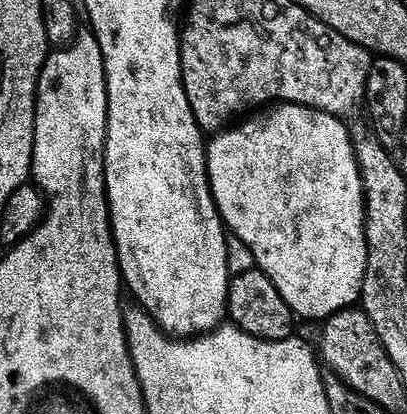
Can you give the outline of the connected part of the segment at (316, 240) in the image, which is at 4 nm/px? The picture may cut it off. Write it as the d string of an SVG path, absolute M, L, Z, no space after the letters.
M280 104L277 105L277 110L272 110L269 114L264 114L261 118L252 118L249 122L244 122L241 126L236 126L233 130L224 128L215 135L216 138L212 143L207 143L206 146L206 173L208 175L208 185L212 191L212 201L216 203L216 213L220 215L220 221L224 223L225 227L230 231L231 237L241 242L244 246L249 246L252 249L252 258L255 265L261 270L270 281L274 284L274 288L278 288L278 292L282 296L282 300L286 300L286 304L292 310L293 315L299 316L300 314L304 318L320 318L320 320L327 320L331 318L333 314L337 314L342 310L355 307L357 303L361 301L362 291L364 289L364 278L368 274L368 245L366 244L366 228L364 227L364 215L366 213L366 203L364 201L364 182L360 178L360 164L358 161L358 155L352 144L351 136L348 133L348 127L341 119L333 116L333 114L327 114L321 110L314 110L310 106L301 106L299 104Z

